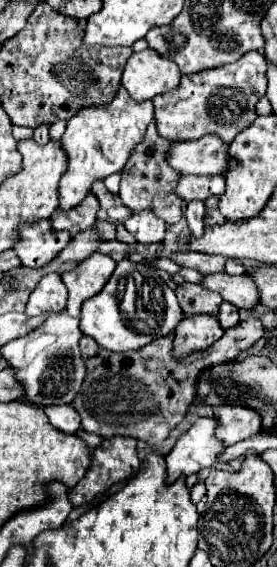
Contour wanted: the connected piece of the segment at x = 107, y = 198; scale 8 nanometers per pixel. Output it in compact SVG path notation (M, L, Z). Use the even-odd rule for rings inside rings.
M100 179L94 181L94 185L92 185L92 193L98 197L98 201L100 201L100 209L102 209L102 211L106 211L106 209L110 209L110 207L114 207L114 205L120 205L118 195L110 193L110 191L104 187L104 183L102 183Z

